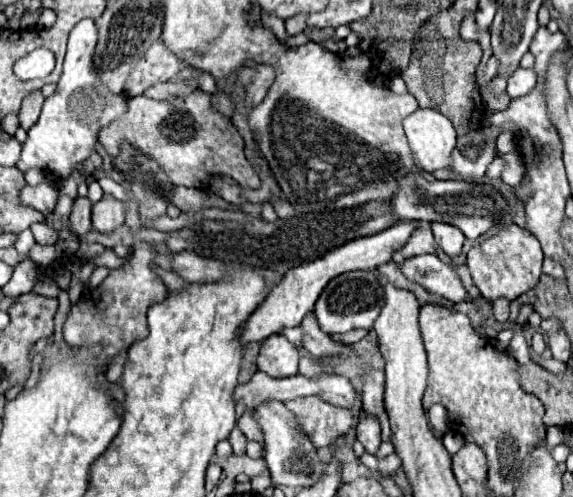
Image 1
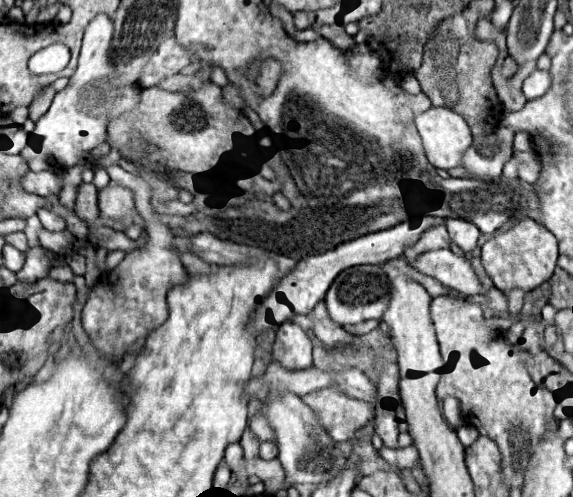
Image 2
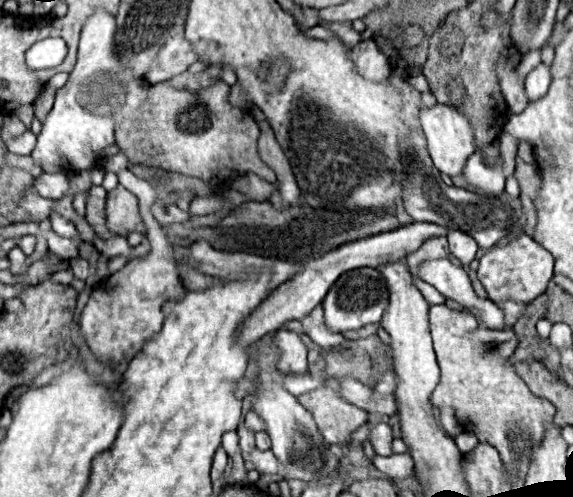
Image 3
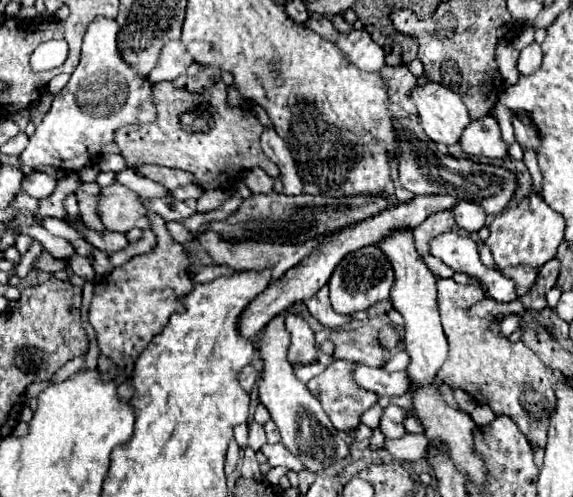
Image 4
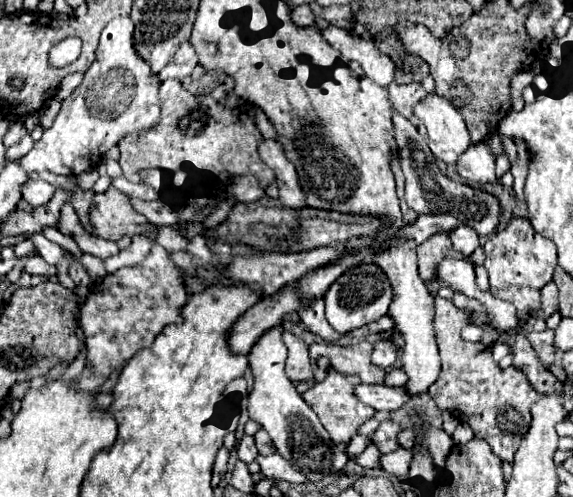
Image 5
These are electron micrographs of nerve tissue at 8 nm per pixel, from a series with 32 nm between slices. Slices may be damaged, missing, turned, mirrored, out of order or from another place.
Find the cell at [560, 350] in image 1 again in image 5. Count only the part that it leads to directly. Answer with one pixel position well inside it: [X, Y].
[572, 362]

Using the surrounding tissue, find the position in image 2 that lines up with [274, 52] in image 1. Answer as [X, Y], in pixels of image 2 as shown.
[283, 46]

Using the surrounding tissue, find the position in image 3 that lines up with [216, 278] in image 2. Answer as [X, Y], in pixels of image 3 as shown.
[210, 290]

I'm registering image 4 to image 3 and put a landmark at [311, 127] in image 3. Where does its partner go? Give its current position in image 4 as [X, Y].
[308, 118]

